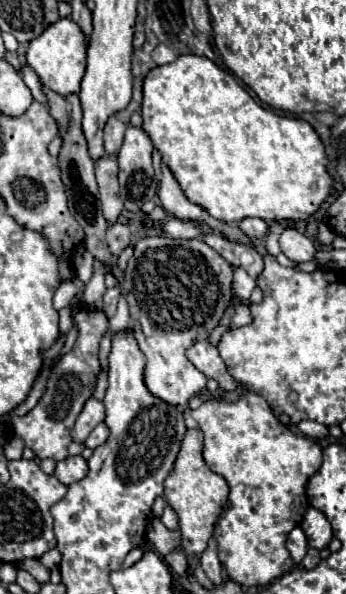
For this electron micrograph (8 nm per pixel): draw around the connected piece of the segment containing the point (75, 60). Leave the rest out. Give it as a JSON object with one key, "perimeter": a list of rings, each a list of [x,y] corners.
{"perimeter":[[[58,19],[44,35],[30,41],[30,47],[26,51],[26,63],[36,71],[44,87],[50,91],[68,97],[76,95],[80,91],[80,81],[86,71],[86,39],[84,33],[78,29],[78,25],[72,19]]]}

